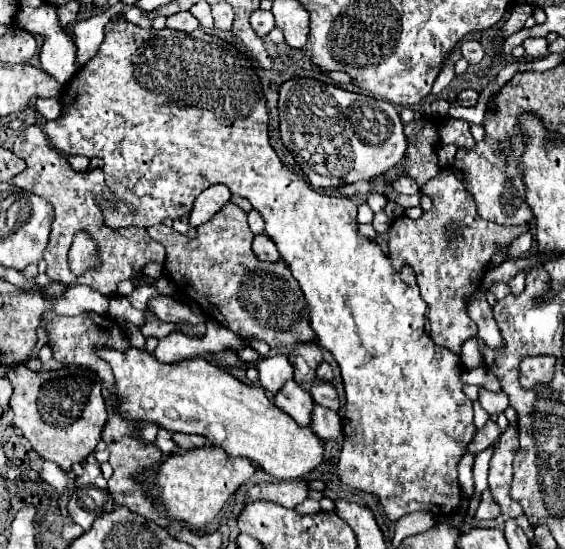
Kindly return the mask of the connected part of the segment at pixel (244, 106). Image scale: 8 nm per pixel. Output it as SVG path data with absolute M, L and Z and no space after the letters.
M124 18L110 20L104 28L104 34L106 34L104 42L100 44L96 56L90 62L86 62L74 74L74 78L70 82L64 84L62 96L60 96L60 100L62 100L60 116L56 120L46 122L46 126L44 126L44 132L56 150L60 150L68 156L80 154L86 158L102 158L104 160L102 170L106 176L106 186L112 192L112 196L116 198L116 200L100 202L100 210L104 214L104 226L108 226L112 230L130 228L130 226L150 228L150 226L162 224L166 218L172 218L172 220L186 218L190 214L192 204L198 198L198 194L212 184L226 184L232 190L232 194L240 194L240 196L248 198L252 208L262 214L262 218L266 222L266 232L274 238L276 246L280 248L282 260L290 266L294 278L298 280L298 284L304 292L304 298L306 298L308 310L310 310L310 326L316 332L320 346L324 346L326 350L332 352L332 356L338 362L340 372L342 372L344 390L346 390L344 448L342 448L340 462L338 462L338 474L340 474L342 482L352 488L360 488L364 492L376 494L390 520L398 520L400 516L416 512L416 510L434 512L438 518L458 512L456 508L460 506L460 484L458 484L456 464L462 458L462 454L466 452L466 446L476 432L476 428L472 424L472 400L466 400L466 396L462 392L460 358L456 354L452 354L450 350L436 346L424 330L426 304L422 302L422 298L418 294L414 270L410 266L396 270L392 266L390 258L382 252L382 248L358 232L358 222L356 222L358 202L354 198L342 198L342 196L330 196L324 192L316 192L304 180L300 180L298 174L294 174L290 168L286 168L280 162L280 158L276 156L274 148L268 142L268 110L266 110L266 100L260 90L260 80L258 80L256 70L250 64L250 60L236 46L220 40L218 36L210 36L204 30L194 30L192 34L170 30L170 28L140 30L138 26L134 26L132 22L128 22Z

